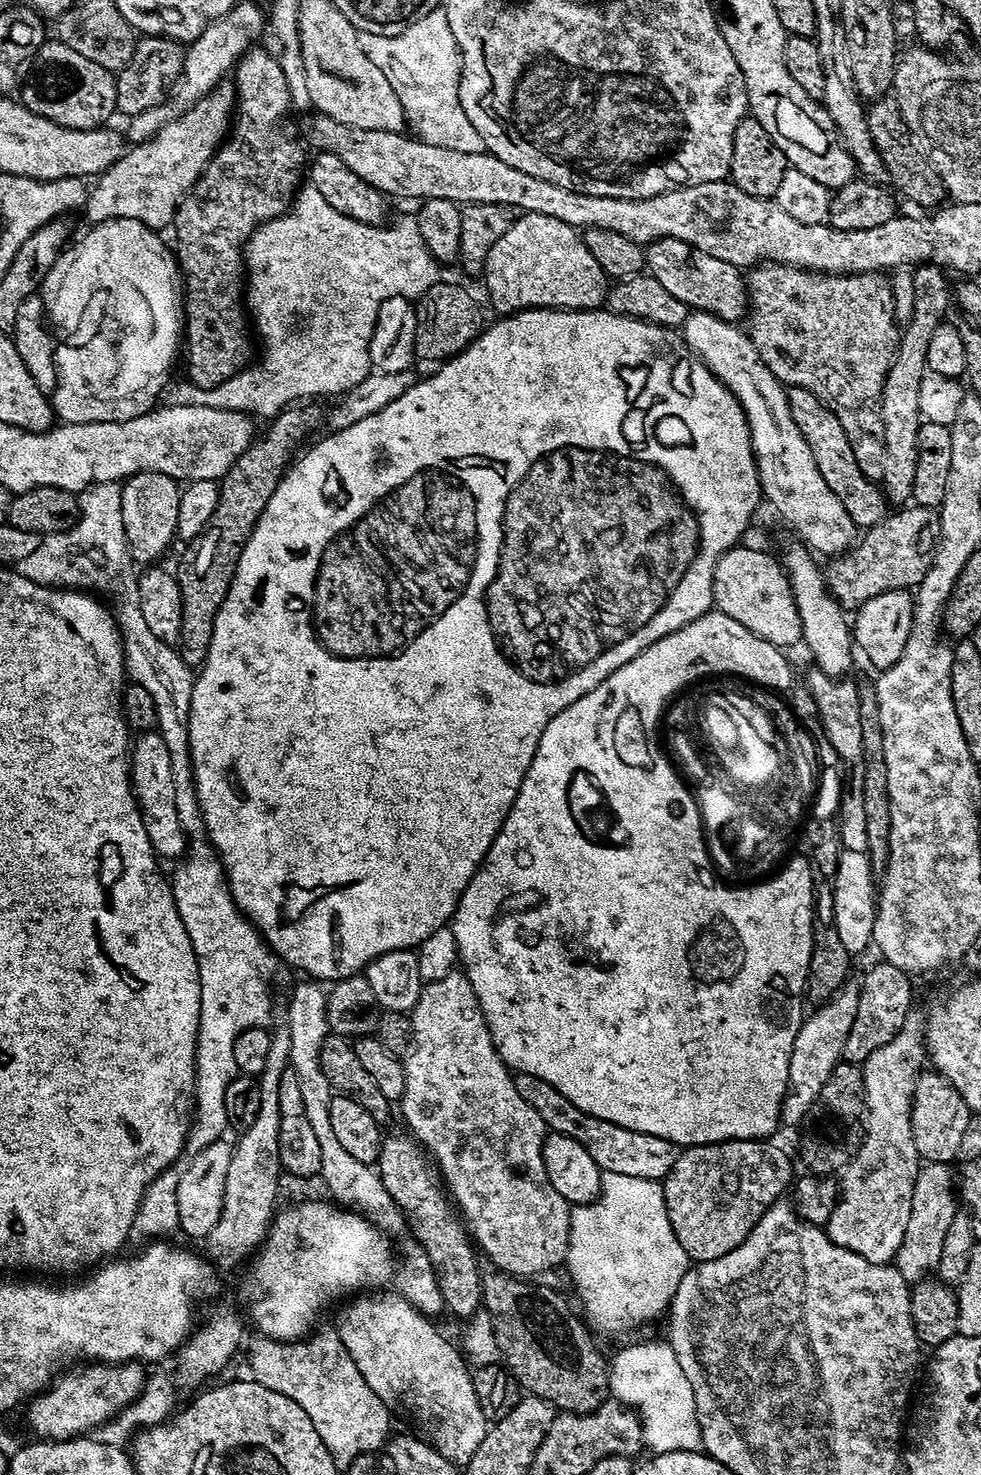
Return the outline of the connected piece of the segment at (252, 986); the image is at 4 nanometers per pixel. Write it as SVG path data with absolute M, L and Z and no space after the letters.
M149 635L146 642L148 643L148 660L132 660L132 658L125 659L124 671L127 679L131 683L142 686L142 690L146 690L146 694L150 694L150 698L154 704L156 711L156 728L159 731L160 737L166 742L166 750L170 750L170 766L172 767L172 777L174 778L174 806L178 806L178 822L184 828L186 833L186 859L183 861L184 868L180 868L172 876L172 884L170 880L170 899L172 905L176 908L176 917L180 919L184 927L184 933L188 939L188 946L192 953L192 958L196 962L196 977L200 983L200 1020L196 1030L196 1083L194 1085L194 1119L188 1129L188 1143L187 1147L193 1153L201 1152L206 1146L217 1143L221 1139L220 1136L224 1132L224 1124L226 1125L226 1117L224 1114L224 1094L226 1086L234 1078L234 1069L232 1067L232 1047L238 1038L238 1034L242 1034L248 1028L255 1028L263 1025L263 1020L267 1018L272 1012L272 1000L268 997L268 988L264 985L264 980L260 977L260 972L256 969L256 964L252 961L252 956L248 953L248 947L252 944L253 933L250 931L249 925L246 923L243 916L240 915L240 909L232 903L225 885L222 883L222 869L220 861L216 854L216 849L212 847L211 841L208 839L207 833L204 831L204 822L200 818L200 806L196 802L196 787L192 783L192 760L188 754L188 710L190 708L190 698L192 697L192 682L194 679L193 669L181 659L177 649L171 644L165 644L163 640L154 638Z

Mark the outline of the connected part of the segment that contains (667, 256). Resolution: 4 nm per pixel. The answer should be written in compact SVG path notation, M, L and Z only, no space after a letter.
M664 236L661 240L654 240L646 248L647 271L669 294L674 294L678 302L682 302L690 310L697 312L709 312L719 320L729 322L740 322L740 319L747 317L750 312L750 293L741 269L735 268L730 262L722 262L722 258L714 258L714 254L706 254L678 238Z

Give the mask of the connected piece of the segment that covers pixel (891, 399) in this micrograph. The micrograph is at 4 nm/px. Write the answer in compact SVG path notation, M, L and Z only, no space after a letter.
M924 262L911 269L914 282L914 310L912 317L903 325L894 348L892 365L888 367L886 382L882 386L880 417L884 435L884 479L882 491L884 499L892 506L904 506L912 500L914 490L914 470L918 466L918 430L922 423L918 394L925 373L928 372L928 351L944 316L948 304L953 303L954 292L948 288L944 277L945 269L935 262Z

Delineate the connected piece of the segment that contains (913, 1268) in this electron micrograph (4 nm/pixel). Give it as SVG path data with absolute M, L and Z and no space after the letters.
M925 1163L916 1174L910 1220L904 1227L902 1246L897 1250L894 1261L895 1268L900 1271L904 1280L915 1282L925 1279L935 1269L942 1258L942 1241L946 1238L946 1230L950 1230L950 1222L956 1215L958 1200L954 1195L953 1169L947 1164Z

